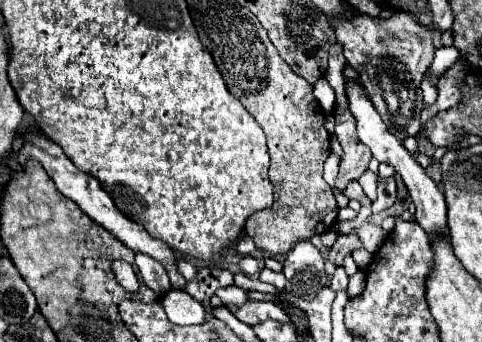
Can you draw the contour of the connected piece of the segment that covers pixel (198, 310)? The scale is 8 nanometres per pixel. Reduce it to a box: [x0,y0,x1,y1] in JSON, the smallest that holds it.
[163,289,209,325]

